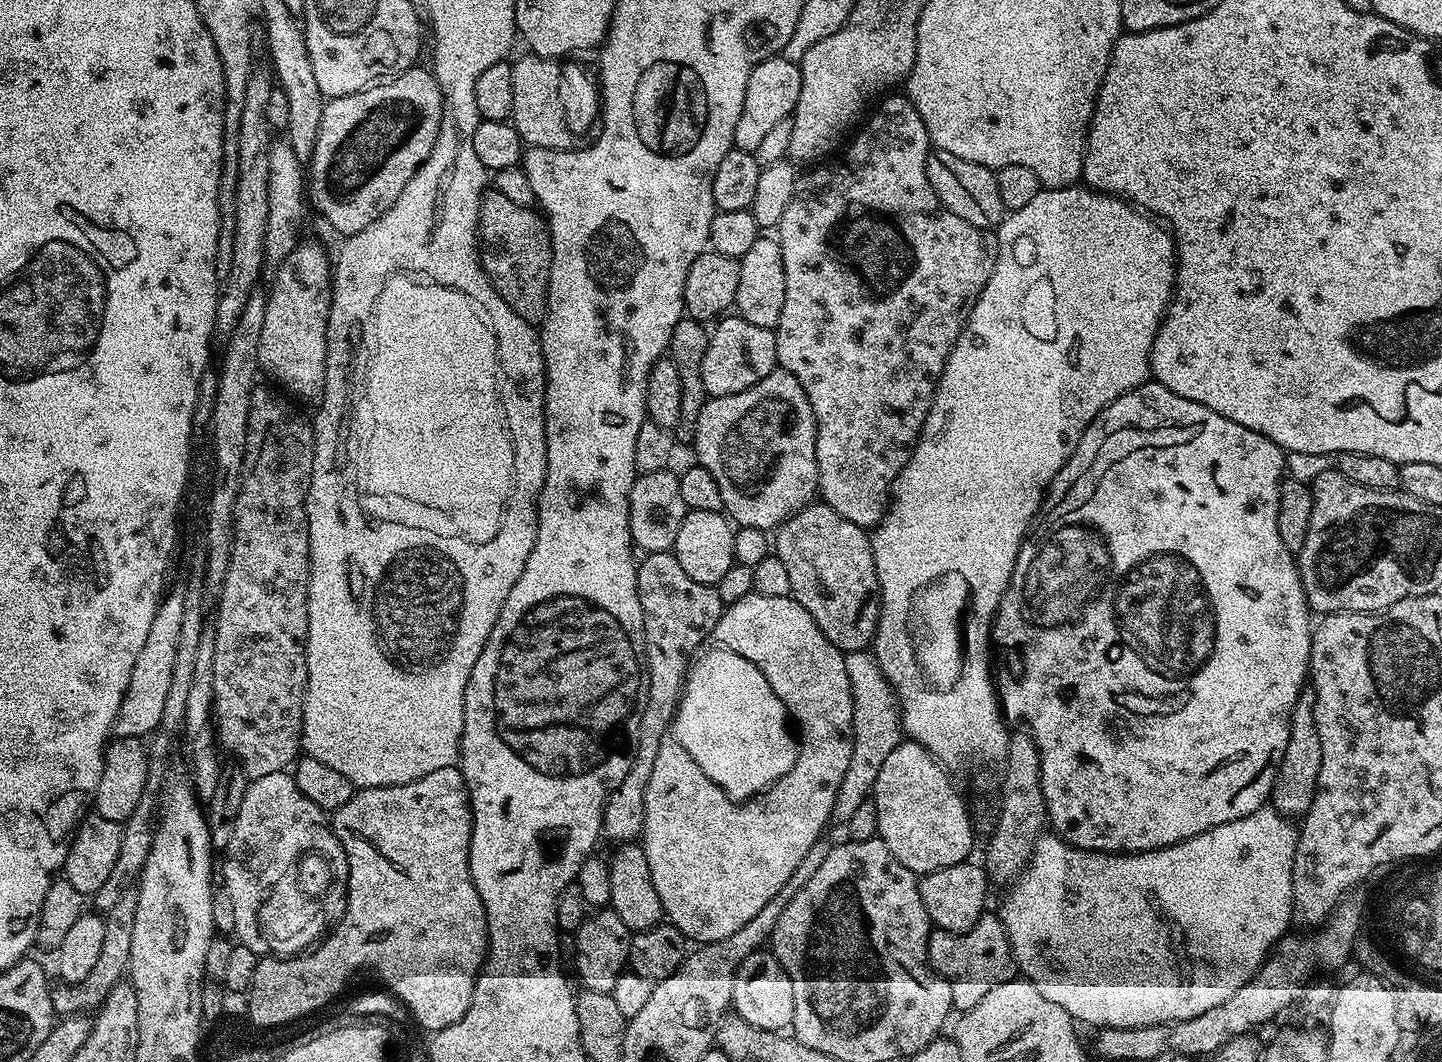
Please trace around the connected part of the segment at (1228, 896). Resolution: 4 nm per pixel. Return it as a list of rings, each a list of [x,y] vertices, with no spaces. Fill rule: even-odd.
[[[1265,806],[1254,810],[1254,814],[1246,814],[1246,818],[1238,818],[1234,822],[1226,822],[1222,826],[1214,826],[1210,830],[1206,830],[1202,834],[1198,834],[1189,840],[1183,840],[1172,845],[1171,848],[1155,848],[1149,852],[1094,852],[1087,848],[1075,848],[1073,844],[1068,843],[1063,836],[1059,834],[1041,835],[1034,845],[1034,855],[1027,861],[1028,872],[1024,872],[1020,876],[1014,890],[1010,891],[1000,904],[998,915],[1002,926],[1008,935],[1008,945],[1012,947],[1012,956],[1016,960],[1016,967],[1022,973],[1023,979],[1028,980],[1034,986],[1038,986],[1038,994],[1042,994],[1042,998],[1054,1002],[1057,1006],[1062,1006],[1062,1010],[1066,1010],[1066,1014],[1070,1014],[1073,1021],[1079,1022],[1081,1025],[1093,1024],[1093,1029],[1101,1028],[1145,1028],[1146,1026],[1154,1026],[1155,1024],[1175,1024],[1177,1022],[1187,1022],[1189,1020],[1198,1019],[1202,1014],[1206,1014],[1210,1010],[1220,1008],[1222,1002],[1226,1002],[1226,998],[1230,998],[1234,993],[1245,984],[1246,981],[1255,976],[1256,971],[1264,965],[1268,959],[1274,946],[1279,945],[1281,936],[1289,931],[1288,923],[1294,917],[1294,903],[1292,893],[1292,871],[1294,870],[1294,854],[1296,853],[1296,837],[1297,829],[1292,828],[1293,821],[1285,818],[1271,806]],[[1025,892],[1028,900],[1020,900],[1019,894]]]

